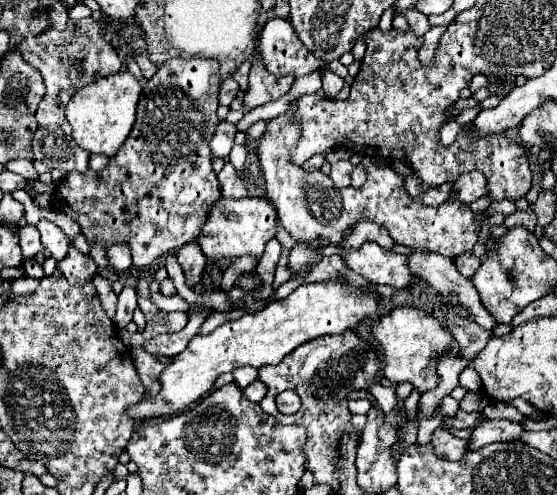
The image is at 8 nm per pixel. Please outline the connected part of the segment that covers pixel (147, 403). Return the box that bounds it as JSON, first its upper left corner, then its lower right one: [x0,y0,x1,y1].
[127,278,379,420]

